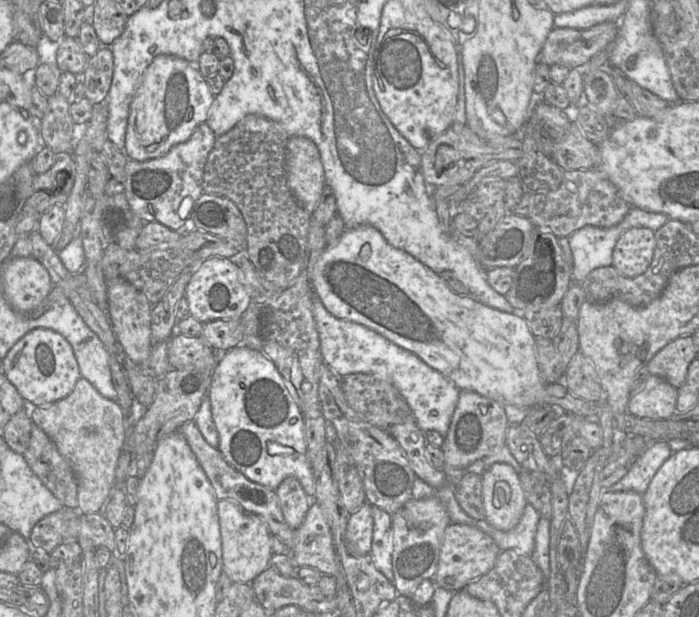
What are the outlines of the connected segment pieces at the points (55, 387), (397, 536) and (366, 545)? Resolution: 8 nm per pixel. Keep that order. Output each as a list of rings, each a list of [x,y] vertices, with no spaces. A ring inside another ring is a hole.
[[[36,328],[21,337],[2,360],[1,371],[26,404],[44,406],[66,398],[81,377],[72,346],[58,332]]]
[[[435,496],[424,499],[412,497],[392,515],[393,572],[399,595],[411,598],[423,580],[433,580],[437,573],[444,532],[450,524],[445,505]]]
[[[368,502],[349,516],[346,529],[346,546],[357,557],[370,555],[373,539],[372,505]]]

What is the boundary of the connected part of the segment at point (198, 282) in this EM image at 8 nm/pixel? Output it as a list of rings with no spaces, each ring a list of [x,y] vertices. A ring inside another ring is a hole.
[[[213,256],[198,264],[193,270],[184,294],[189,306],[189,315],[203,324],[217,319],[241,318],[252,299],[235,261]]]

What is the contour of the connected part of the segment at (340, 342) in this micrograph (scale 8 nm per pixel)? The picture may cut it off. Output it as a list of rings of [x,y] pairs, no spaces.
[[[314,295],[312,305],[323,361],[338,377],[363,373],[389,382],[405,399],[423,432],[435,430],[446,436],[460,393],[450,379],[376,331],[335,317],[317,295]]]

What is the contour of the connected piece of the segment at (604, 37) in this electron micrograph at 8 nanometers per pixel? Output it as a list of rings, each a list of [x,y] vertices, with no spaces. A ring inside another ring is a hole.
[[[603,22],[589,29],[554,27],[540,51],[538,61],[552,66],[564,64],[580,68],[605,49],[618,35],[618,22]]]

